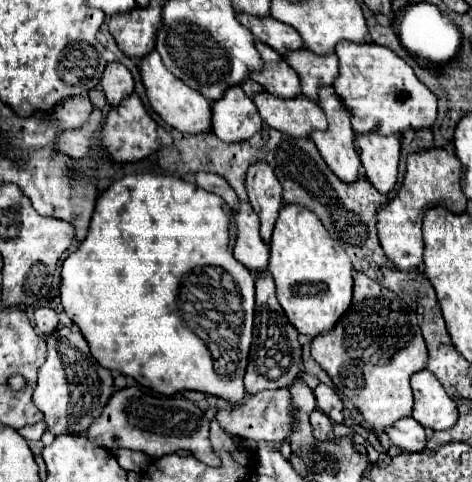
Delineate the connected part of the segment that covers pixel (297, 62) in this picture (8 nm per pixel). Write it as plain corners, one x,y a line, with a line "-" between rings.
296,50
296,54
286,54
284,60
296,70
302,82
302,94
312,102
318,102
318,90
322,86
332,86
338,78
338,58
336,54
318,56
310,50

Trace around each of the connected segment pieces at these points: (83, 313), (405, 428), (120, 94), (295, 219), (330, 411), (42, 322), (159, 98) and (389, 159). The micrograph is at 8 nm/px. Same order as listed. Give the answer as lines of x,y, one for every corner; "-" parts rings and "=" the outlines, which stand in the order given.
156,172
126,175
115,181
96,202
88,236
78,246
76,252
70,252
62,264
62,282
60,282
60,298
64,312
72,318
72,322
80,328
82,336
86,338
92,356
98,360
100,366
108,370
118,370
124,376
138,378
140,384
152,388
160,394
176,394
182,390
198,390
206,394
214,394
218,398
228,400
228,404
240,402
244,398
244,370
248,362
248,350
252,342
252,324
254,324
254,278
250,270
240,264
232,256
230,246
230,218
222,208
224,200
204,188
198,188
192,182
184,182
176,175
165,175
=
412,416
396,422
396,426
390,426
386,434
402,452
420,452
426,448
426,432
=
112,62
102,74
102,86
110,106
118,106
134,92
134,78
126,66
122,66
120,62
=
284,206
280,210
270,242
268,272
276,282
276,298
290,324
310,338
330,332
352,304
354,282
350,258
304,206
=
318,384
314,388
314,396
316,396
316,402
318,402
318,410
328,414
332,422
342,422
342,408
344,406
342,406
338,394
330,386
=
36,308
34,310
34,322
42,334
50,334
58,326
58,316
52,308
=
152,52
148,58
142,58
140,62
140,76
146,86
146,94
150,100
150,106
156,110
156,114
172,128
180,130
182,134
204,134
210,132
212,126
212,106
202,96
196,94
192,88
184,86
172,72
166,70
166,66
160,60
160,54
=
358,134
356,148
360,148
360,160
366,170
366,178
380,194
388,194
398,178
400,138
380,134

